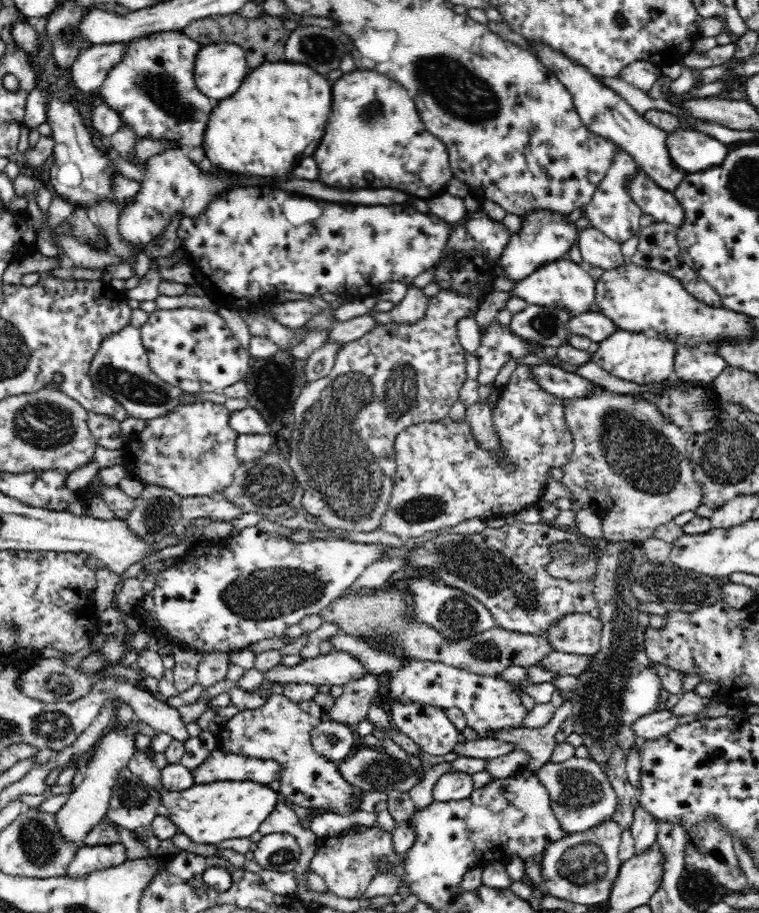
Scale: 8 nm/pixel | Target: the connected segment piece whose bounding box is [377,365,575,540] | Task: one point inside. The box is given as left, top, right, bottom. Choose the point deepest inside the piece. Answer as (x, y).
(443, 478)

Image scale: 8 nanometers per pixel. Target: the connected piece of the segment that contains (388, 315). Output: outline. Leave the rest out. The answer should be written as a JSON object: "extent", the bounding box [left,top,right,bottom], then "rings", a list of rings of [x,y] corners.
{"extent":[366,284,428,325],"rings":[[[410,284],[404,298],[394,309],[388,312],[370,310],[366,314],[383,324],[390,322],[412,325],[424,316],[427,304],[428,296],[424,294],[423,288]]]}

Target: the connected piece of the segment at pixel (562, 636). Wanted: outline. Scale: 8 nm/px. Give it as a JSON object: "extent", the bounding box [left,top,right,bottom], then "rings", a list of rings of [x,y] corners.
{"extent":[547,613,602,656],"rings":[[[597,613],[568,614],[547,630],[548,642],[556,652],[594,656],[601,649],[602,623]]]}

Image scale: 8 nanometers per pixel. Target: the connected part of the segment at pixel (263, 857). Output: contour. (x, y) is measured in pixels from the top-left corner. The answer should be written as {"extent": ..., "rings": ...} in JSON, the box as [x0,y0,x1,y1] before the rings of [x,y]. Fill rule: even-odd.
{"extent":[253,833,300,873],"rings":[[[288,833],[262,835],[253,845],[253,859],[264,870],[287,873],[298,864],[300,846],[294,836]]]}

